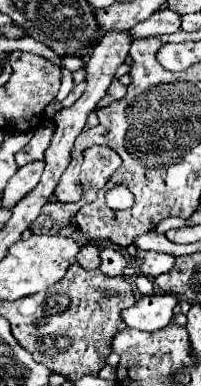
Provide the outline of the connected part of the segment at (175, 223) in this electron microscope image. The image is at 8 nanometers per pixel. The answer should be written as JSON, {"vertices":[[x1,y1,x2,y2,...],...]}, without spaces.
{"vertices":[[167,217,161,220,161,222,158,224,157,228,155,230,158,233,165,234,170,229,177,229,184,227,185,223,182,223,182,220,178,217]]}

